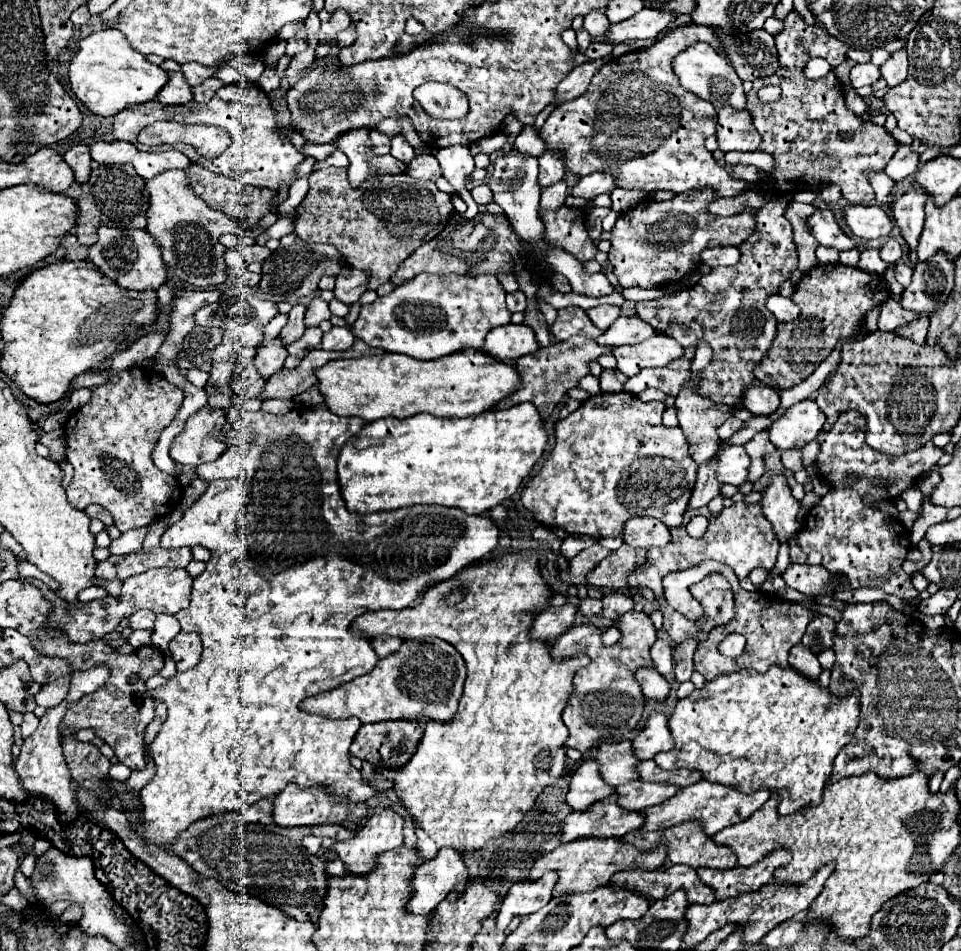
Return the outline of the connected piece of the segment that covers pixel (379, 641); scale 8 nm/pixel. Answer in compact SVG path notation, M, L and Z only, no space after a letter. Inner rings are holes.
M383 635L383 637L371 639L371 645L373 645L373 649L375 649L375 653L377 653L379 657L387 657L387 655L391 655L393 651L397 651L397 649L403 645L403 641L405 641L405 639L395 639L395 637Z

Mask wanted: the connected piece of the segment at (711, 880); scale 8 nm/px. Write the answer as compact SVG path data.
M779 847L751 867L733 867L731 871L707 871L707 867L701 867L697 875L705 885L717 891L717 899L727 899L767 885L773 879L773 871L781 865L787 865L789 861L791 851Z

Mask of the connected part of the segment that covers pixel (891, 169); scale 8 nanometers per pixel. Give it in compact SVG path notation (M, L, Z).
M903 145L901 149L897 149L897 153L893 155L889 167L885 167L885 173L893 179L893 181L901 181L909 175L913 175L917 171L919 165L919 153L911 147L911 145Z

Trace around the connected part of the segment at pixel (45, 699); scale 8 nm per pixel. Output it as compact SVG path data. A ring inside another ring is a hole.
M69 675L59 677L53 683L43 685L41 691L35 695L35 701L41 707L55 707L55 705L59 705L65 699L67 691L69 691Z

